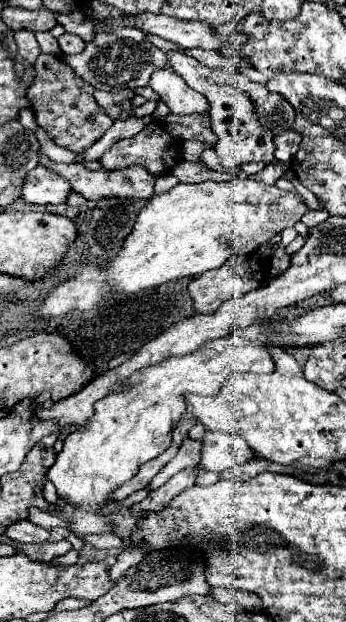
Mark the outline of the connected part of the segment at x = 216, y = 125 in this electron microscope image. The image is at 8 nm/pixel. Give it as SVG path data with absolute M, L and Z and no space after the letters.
M171 52L169 60L171 60L171 64L169 64L171 70L177 72L179 76L183 76L183 80L193 90L197 90L199 94L203 94L209 100L211 128L217 134L215 152L219 154L223 168L237 168L245 162L269 164L275 158L273 156L273 152L275 152L273 134L261 126L259 116L255 114L255 104L251 102L249 94L231 86L231 80L237 74L237 64L231 68L209 68L209 66L203 66L201 62L197 62L195 58L191 58L187 54L179 54L179 52Z

